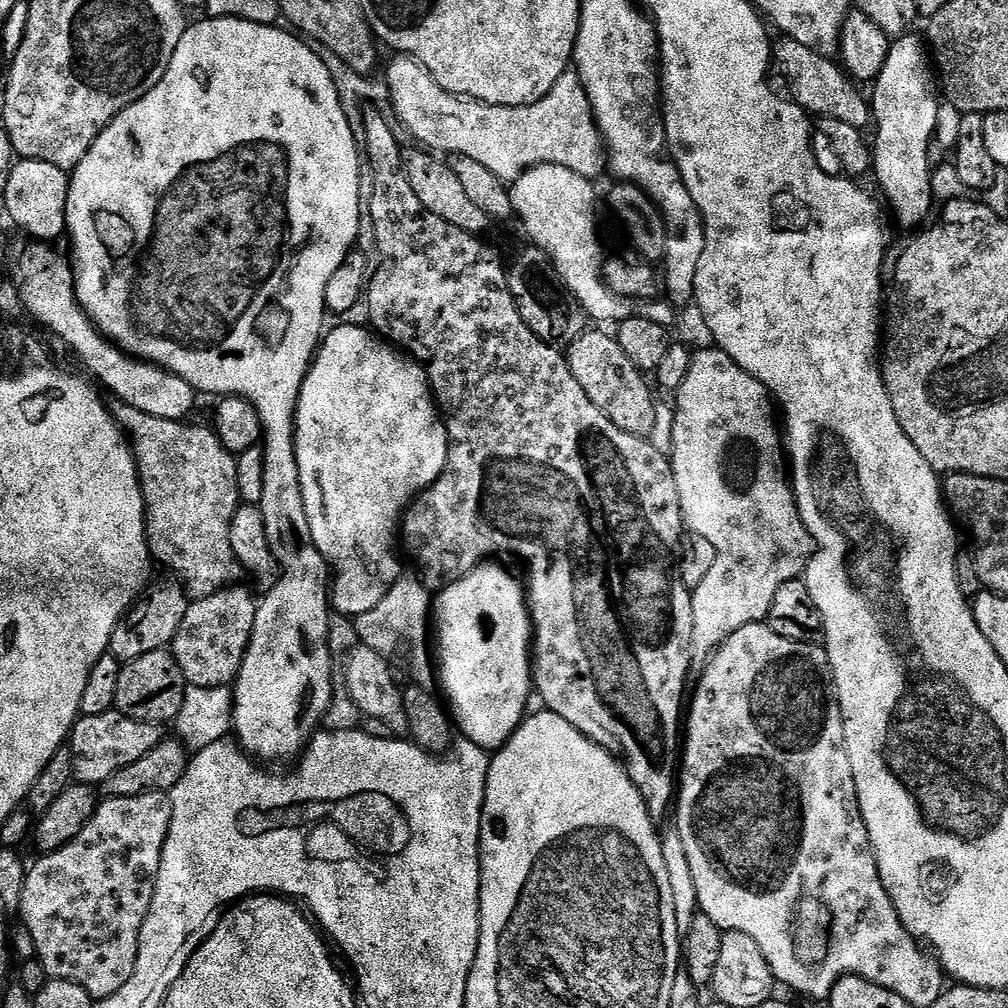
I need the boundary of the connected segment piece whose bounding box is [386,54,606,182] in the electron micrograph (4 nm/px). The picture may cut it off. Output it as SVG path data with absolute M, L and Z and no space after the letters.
M396 54L391 57L393 60L388 64L388 77L386 83L388 86L388 99L392 102L392 112L394 116L400 119L399 123L407 130L409 137L417 145L423 146L425 149L431 150L436 154L451 154L454 156L465 156L466 158L474 158L474 162L482 162L482 166L486 166L486 170L490 170L493 174L498 174L498 178L505 182L517 180L526 170L538 166L539 164L553 164L554 166L566 166L566 170L574 170L574 174L582 174L589 178L596 178L596 175L606 168L606 149L604 141L600 138L600 132L596 128L596 119L592 117L592 107L588 101L586 90L582 86L580 77L575 71L569 70L562 74L562 78L558 78L558 82L550 90L548 96L543 96L538 102L533 104L523 104L517 108L507 108L506 106L494 106L493 104L481 104L479 100L469 100L462 96L455 96L446 90L442 90L442 86L438 86L438 82L434 82L434 78L430 74L430 70L426 70L426 66L422 66L413 56Z

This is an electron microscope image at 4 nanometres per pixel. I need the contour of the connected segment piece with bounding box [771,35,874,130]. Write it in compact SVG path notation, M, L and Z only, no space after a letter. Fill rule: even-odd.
M781 35L779 39L772 44L771 67L775 75L777 72L784 79L784 88L789 92L787 95L791 103L797 104L813 117L838 118L838 122L847 122L849 126L861 130L873 123L869 97L865 93L863 96L856 89L859 87L849 79L843 67L832 56L823 56L789 36Z

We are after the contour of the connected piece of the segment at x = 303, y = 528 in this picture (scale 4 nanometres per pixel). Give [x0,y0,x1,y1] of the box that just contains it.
[232,451,334,762]

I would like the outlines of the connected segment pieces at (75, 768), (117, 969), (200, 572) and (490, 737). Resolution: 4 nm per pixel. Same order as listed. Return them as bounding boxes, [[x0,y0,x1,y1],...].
[[70,710,162,786],[18,792,172,1002],[110,402,242,601],[430,562,534,750]]

